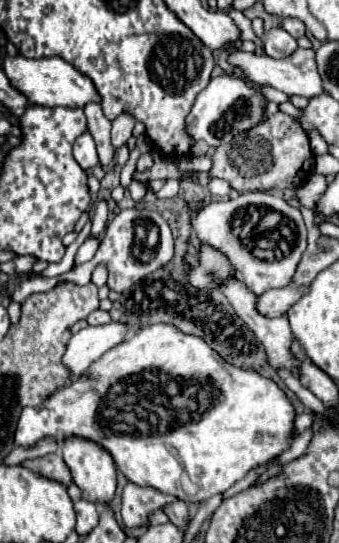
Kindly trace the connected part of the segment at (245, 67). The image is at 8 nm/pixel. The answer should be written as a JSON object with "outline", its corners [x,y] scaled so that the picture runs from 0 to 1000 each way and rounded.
{"outline":[[[681,85],[670,114],[687,125],[705,125],[717,140],[740,151],[799,158],[811,166],[829,166],[853,177],[900,177],[900,180],[929,180],[953,173],[947,166],[947,140],[935,136],[935,118],[929,118],[929,96],[917,88],[876,88],[864,99],[841,107],[799,107],[788,99],[752,99],[752,96],[723,96],[717,88]]]}

